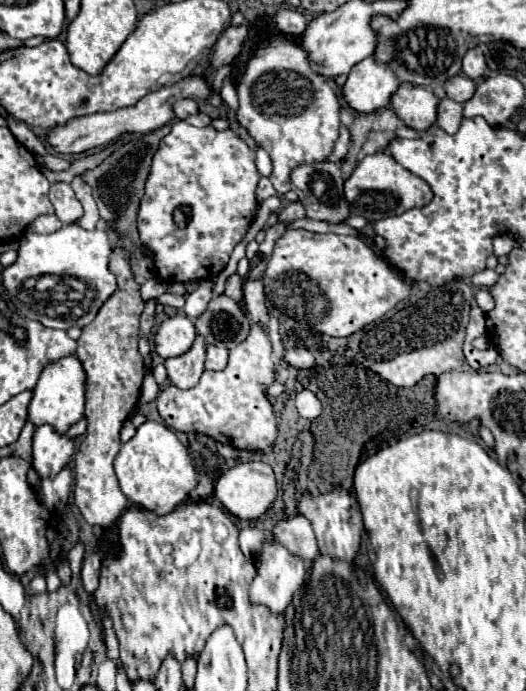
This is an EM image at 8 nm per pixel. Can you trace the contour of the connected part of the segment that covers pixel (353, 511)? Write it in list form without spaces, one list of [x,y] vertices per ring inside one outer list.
[[[336,486],[334,490],[326,494],[318,494],[318,496],[310,492],[298,492],[296,500],[298,500],[298,514],[306,516],[314,528],[320,554],[328,554],[334,560],[352,562],[356,554],[360,552],[360,542],[362,542],[362,532],[364,532],[356,496],[350,490],[342,490],[342,486]]]

